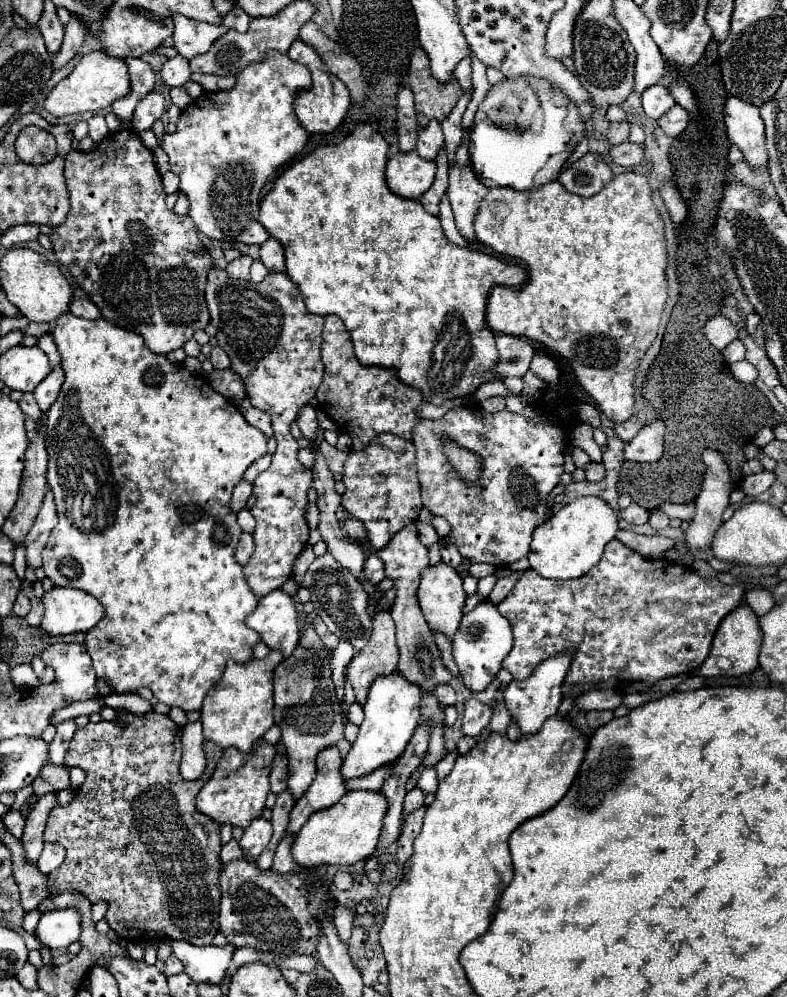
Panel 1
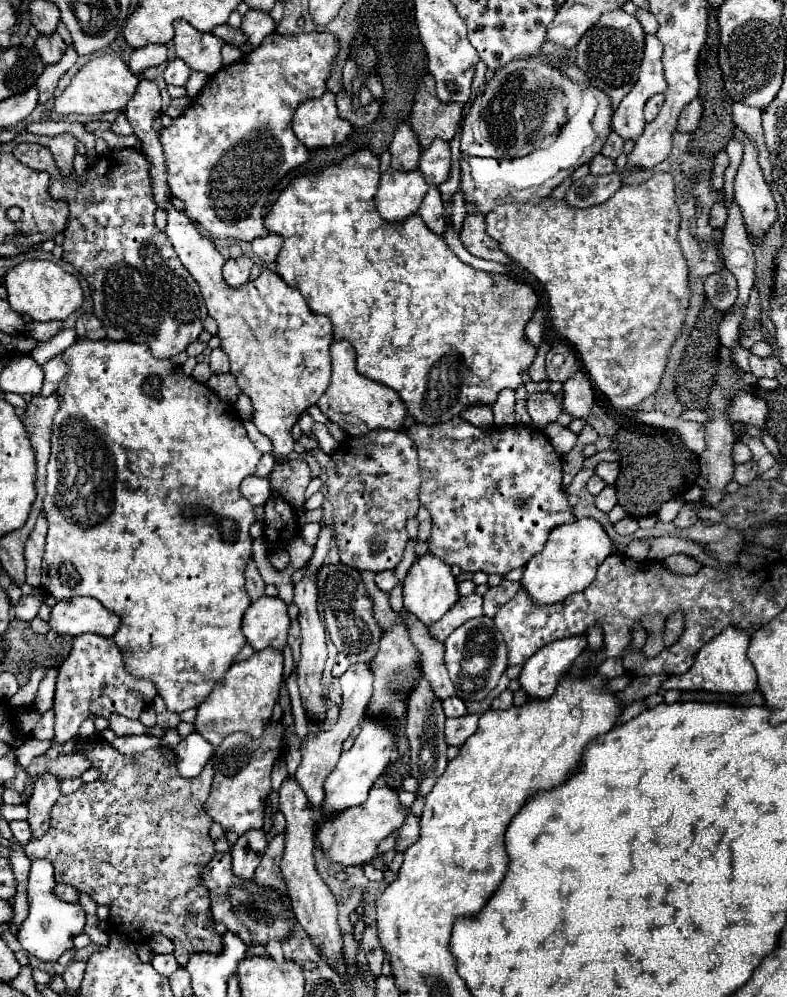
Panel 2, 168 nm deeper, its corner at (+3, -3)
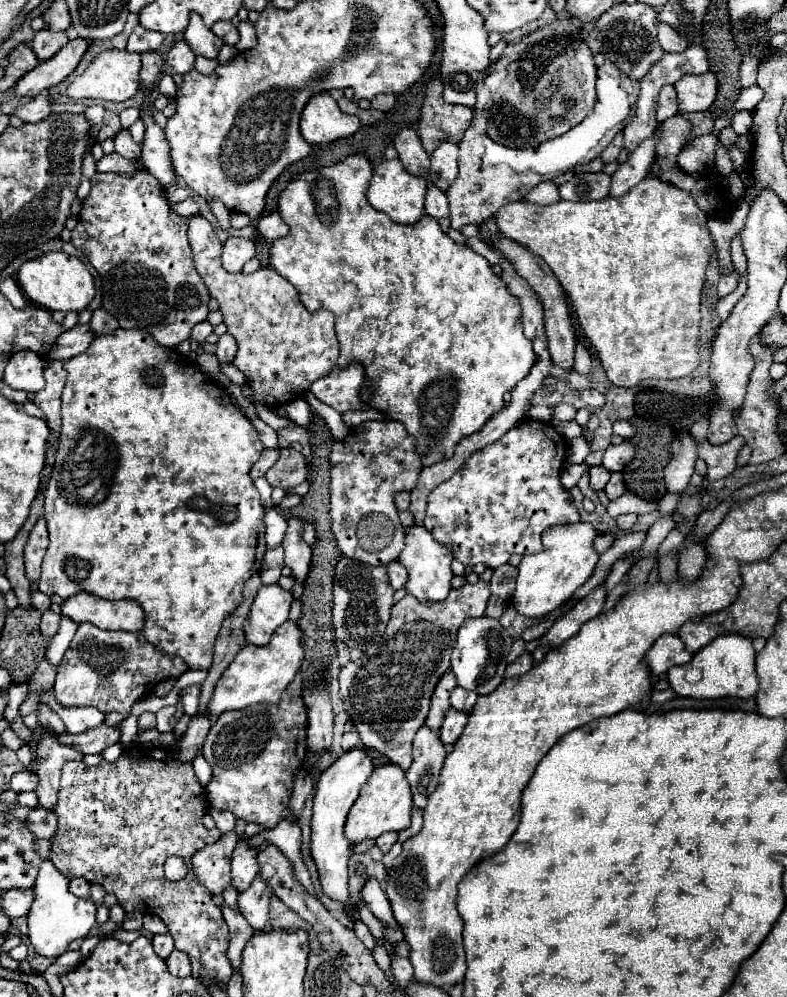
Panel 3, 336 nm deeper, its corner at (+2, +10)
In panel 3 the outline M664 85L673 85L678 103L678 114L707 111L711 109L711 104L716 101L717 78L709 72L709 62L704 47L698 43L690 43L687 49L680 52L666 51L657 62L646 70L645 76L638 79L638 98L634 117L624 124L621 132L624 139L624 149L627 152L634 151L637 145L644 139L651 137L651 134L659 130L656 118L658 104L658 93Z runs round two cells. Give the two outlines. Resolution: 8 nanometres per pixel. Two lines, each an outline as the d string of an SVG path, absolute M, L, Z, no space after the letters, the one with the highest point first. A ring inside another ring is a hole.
M690 43L687 49L680 52L664 52L664 54L658 58L657 62L654 62L649 70L646 70L645 76L638 79L638 98L636 110L634 110L634 117L631 121L624 124L624 128L621 130L624 139L624 149L627 152L634 151L641 141L651 137L654 131L659 130L656 109L658 104L658 93L664 85L673 85L684 76L701 75L707 72L709 72L707 54L705 48L699 46L698 43Z
M713 73L688 75L673 84L676 91L678 114L707 111L716 101L717 78Z

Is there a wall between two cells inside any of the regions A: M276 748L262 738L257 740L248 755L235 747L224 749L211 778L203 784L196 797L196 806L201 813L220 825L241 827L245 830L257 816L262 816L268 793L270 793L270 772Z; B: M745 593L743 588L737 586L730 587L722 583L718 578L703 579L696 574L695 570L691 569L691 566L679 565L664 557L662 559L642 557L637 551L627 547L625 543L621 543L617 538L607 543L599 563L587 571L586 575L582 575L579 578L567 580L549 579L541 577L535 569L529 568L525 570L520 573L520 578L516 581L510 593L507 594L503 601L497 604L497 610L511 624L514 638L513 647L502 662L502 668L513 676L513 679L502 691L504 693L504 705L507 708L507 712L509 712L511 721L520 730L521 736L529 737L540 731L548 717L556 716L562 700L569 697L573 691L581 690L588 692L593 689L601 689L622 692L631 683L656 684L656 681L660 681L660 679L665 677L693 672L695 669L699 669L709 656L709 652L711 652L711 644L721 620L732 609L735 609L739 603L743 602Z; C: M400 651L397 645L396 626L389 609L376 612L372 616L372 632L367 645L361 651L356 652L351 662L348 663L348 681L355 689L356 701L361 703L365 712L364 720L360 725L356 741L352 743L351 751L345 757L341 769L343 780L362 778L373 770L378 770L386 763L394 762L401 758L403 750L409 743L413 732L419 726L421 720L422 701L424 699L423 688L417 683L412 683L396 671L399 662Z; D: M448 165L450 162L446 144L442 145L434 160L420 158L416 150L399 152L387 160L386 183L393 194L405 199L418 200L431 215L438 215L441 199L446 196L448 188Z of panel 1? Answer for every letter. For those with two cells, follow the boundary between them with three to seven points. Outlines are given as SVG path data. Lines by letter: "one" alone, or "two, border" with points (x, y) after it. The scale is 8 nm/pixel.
A: one
B: two, border (513, 679), (523, 680), (545, 658), (566, 652), (570, 662), (561, 684), (564, 697)
C: two, border (395, 671), (380, 674), (374, 680), (368, 689), (363, 704)
D: two, border (434, 160), (435, 172), (432, 183), (418, 200)

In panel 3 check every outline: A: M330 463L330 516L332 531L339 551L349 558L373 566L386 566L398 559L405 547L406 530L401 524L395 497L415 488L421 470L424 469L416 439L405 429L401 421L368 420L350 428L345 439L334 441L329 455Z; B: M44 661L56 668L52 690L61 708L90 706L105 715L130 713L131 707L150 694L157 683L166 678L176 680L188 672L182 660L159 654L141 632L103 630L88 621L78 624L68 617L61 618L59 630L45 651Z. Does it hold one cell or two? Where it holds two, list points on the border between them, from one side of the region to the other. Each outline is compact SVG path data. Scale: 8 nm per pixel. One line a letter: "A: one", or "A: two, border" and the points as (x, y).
A: one
B: two, border (78, 624), (68, 646), (56, 667)

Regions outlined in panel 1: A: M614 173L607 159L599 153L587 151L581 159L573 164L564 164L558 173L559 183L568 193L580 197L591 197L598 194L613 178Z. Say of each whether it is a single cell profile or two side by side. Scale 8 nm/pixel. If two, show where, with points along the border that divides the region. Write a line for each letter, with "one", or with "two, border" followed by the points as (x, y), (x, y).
A: one

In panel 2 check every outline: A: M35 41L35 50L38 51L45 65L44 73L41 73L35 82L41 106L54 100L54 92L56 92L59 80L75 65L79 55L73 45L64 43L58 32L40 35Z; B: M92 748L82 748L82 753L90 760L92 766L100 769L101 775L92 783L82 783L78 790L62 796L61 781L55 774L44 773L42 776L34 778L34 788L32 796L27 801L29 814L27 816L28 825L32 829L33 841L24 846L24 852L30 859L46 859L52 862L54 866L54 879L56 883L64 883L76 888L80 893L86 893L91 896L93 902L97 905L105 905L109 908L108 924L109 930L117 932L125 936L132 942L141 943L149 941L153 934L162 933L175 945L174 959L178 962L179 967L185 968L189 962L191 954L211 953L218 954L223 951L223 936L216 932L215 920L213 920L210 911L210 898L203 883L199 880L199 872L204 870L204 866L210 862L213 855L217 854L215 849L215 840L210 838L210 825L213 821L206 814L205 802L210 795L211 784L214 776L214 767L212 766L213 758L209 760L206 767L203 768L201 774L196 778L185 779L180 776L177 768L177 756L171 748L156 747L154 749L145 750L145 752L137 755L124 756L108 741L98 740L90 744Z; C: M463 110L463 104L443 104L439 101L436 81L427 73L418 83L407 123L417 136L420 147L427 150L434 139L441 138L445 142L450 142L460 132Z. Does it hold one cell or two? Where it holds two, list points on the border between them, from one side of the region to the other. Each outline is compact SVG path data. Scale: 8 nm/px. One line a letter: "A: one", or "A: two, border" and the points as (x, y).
A: two, border (67, 45), (55, 63), (45, 65)
B: two, border (62, 796), (53, 804), (49, 811), (49, 825), (46, 831), (42, 836), (33, 839)
C: one

